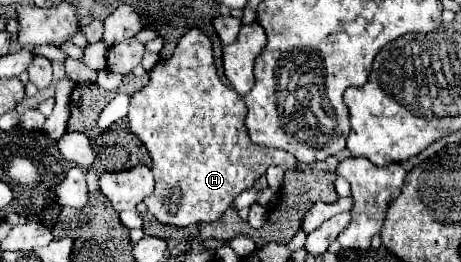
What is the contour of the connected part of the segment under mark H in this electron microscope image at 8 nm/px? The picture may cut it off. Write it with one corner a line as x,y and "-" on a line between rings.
188,30
174,54
168,60
160,60
150,72
150,82
130,98
128,126
142,140
150,158
152,170
156,172
156,190
150,198
148,212
162,224
170,226
192,226
202,222
218,220
232,204
232,200
254,186
254,182
266,172
268,166
280,166
282,170
296,170
296,160
284,150
264,148
252,144
248,130
244,128
246,104
234,88
224,86
216,74
214,52
210,38
200,30

